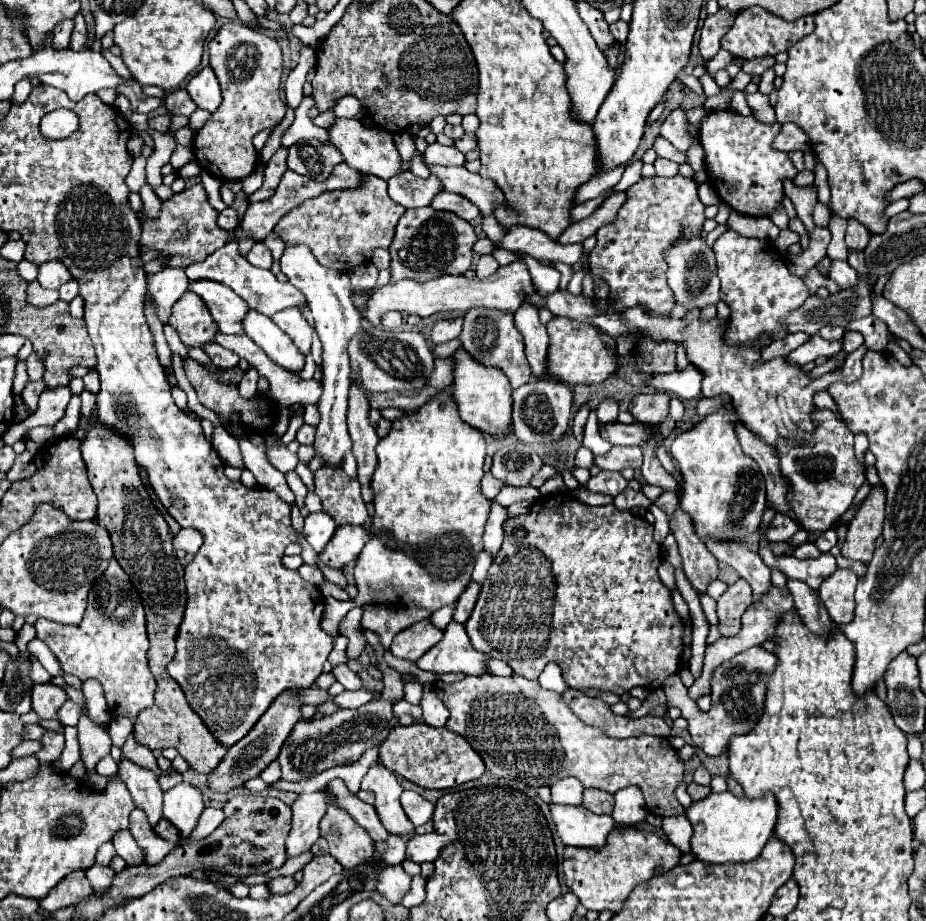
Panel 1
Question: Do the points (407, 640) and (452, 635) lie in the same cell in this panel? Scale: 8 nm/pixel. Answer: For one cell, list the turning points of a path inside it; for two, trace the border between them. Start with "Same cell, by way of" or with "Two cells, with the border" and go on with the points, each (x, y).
Two cells, with the border (417, 663), (417, 660), (419, 660), (419, 658), (422, 658), (432, 647), (435, 647), (435, 644), (438, 644), (442, 640), (443, 631)

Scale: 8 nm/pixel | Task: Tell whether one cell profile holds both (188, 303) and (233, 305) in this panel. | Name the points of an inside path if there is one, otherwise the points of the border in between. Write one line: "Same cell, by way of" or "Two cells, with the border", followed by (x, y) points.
Two cells, with the border (188, 289), (191, 292), (195, 292), (205, 302), (213, 320), (217, 323), (218, 331)

